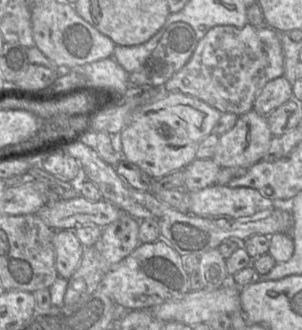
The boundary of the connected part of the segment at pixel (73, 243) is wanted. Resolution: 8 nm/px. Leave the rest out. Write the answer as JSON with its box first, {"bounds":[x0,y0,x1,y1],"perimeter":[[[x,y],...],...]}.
{"bounds":[53,230,84,279],"perimeter":[[[55,230],[53,245],[58,276],[69,279],[82,258],[84,246],[79,242],[74,230]]]}

